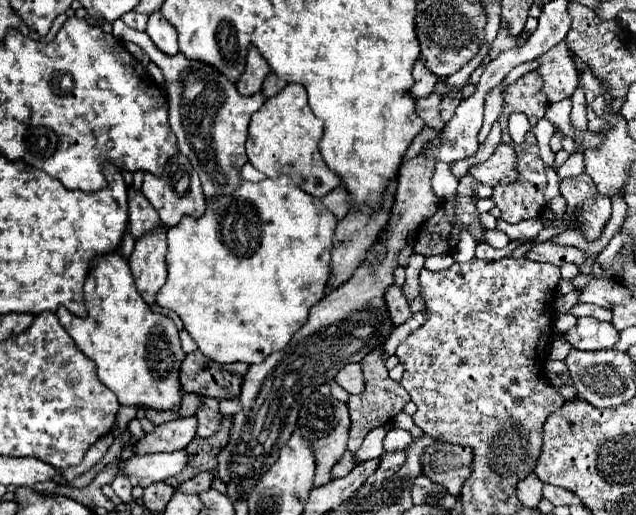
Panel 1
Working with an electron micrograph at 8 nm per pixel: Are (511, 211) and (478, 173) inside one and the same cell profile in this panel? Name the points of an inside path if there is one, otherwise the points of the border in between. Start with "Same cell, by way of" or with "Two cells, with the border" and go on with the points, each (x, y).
Two cells, with the border (493, 186), (504, 183), (511, 183), (517, 179), (517, 171), (515, 170), (516, 152), (514, 151), (512, 145)

